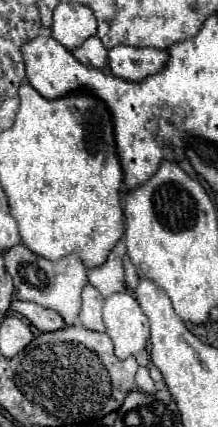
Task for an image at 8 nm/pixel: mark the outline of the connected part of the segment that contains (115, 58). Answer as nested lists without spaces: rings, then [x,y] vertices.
[[[118,44],[108,52],[108,66],[112,66],[112,74],[118,78],[130,82],[142,82],[152,74],[160,74],[168,58],[170,58],[168,50],[134,48]]]

